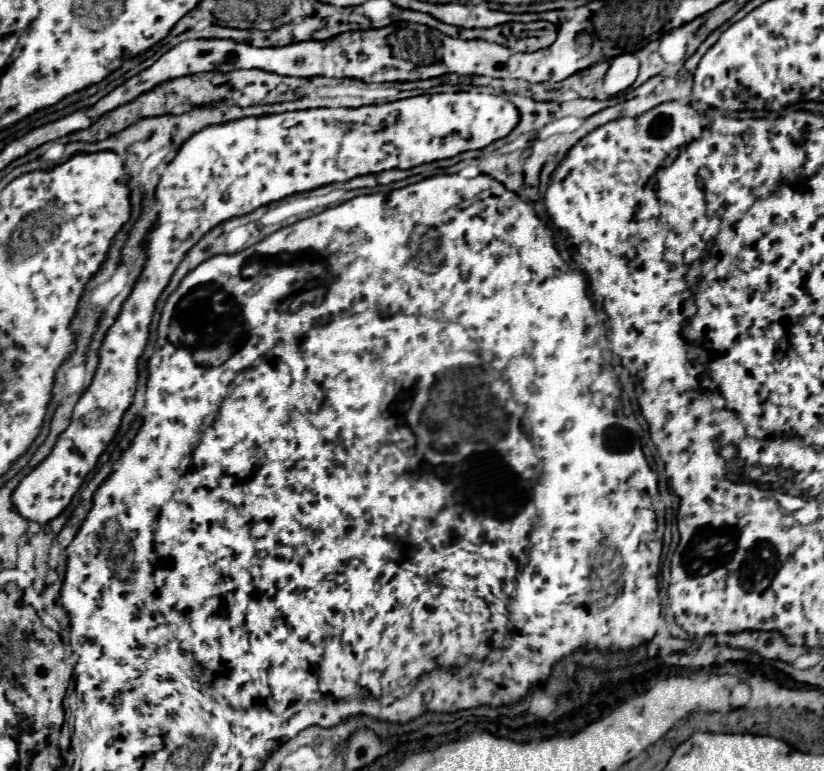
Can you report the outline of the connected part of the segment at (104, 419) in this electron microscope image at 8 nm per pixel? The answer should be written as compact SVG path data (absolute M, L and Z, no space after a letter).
M443 92L443 94L405 98L405 100L397 100L381 106L313 108L313 110L301 110L301 112L275 114L275 116L241 118L241 120L203 128L201 132L191 136L179 148L173 162L167 164L157 184L155 196L161 202L161 212L159 212L157 228L147 236L147 264L131 296L125 300L119 318L109 328L103 340L103 346L99 352L101 360L99 360L95 378L79 398L73 410L71 426L59 436L53 452L31 474L27 474L21 480L21 484L15 488L13 504L17 512L31 522L47 524L69 506L73 494L81 488L85 476L95 468L99 456L115 438L125 410L133 404L137 378L139 378L137 364L147 346L149 324L153 318L155 302L161 296L161 292L167 288L173 272L177 270L177 266L181 264L189 248L193 248L211 228L215 228L217 224L229 218L245 216L269 202L277 202L297 192L315 190L331 182L345 182L355 176L379 174L391 168L407 170L425 162L451 158L467 150L485 148L491 142L505 138L517 126L517 122L519 122L517 108L501 96L479 94L479 92Z

